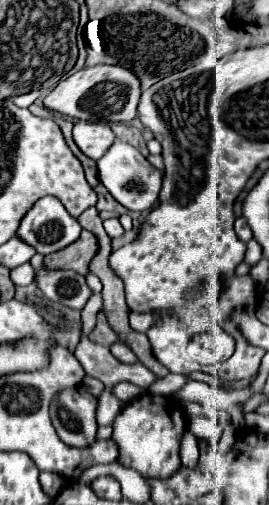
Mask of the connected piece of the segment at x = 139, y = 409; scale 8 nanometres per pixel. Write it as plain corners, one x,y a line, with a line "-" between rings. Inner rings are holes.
142,394
140,398
124,404
114,418
112,439
120,450
118,461
145,477
166,478
180,468
180,436
186,430
186,416
176,398
160,394

